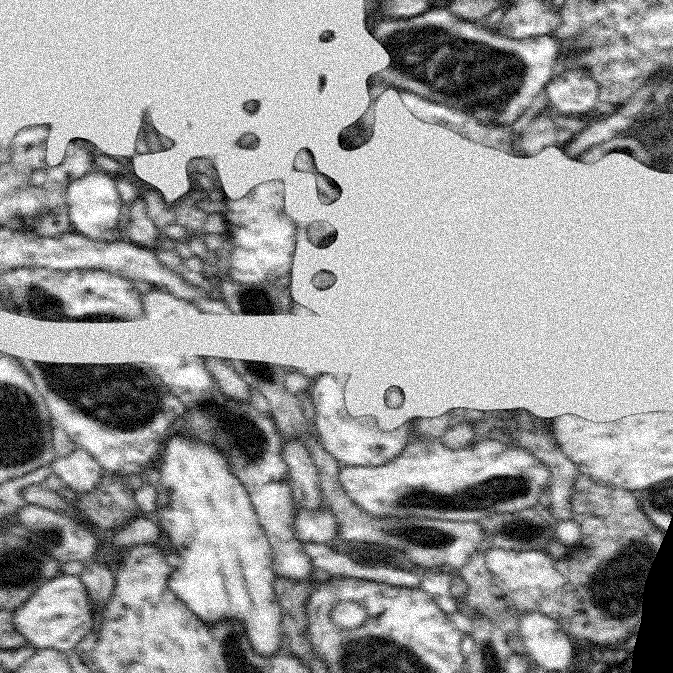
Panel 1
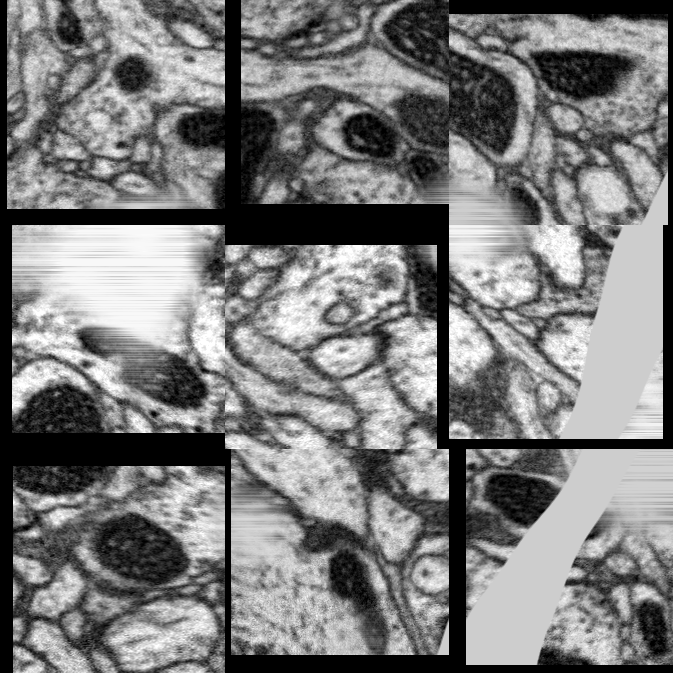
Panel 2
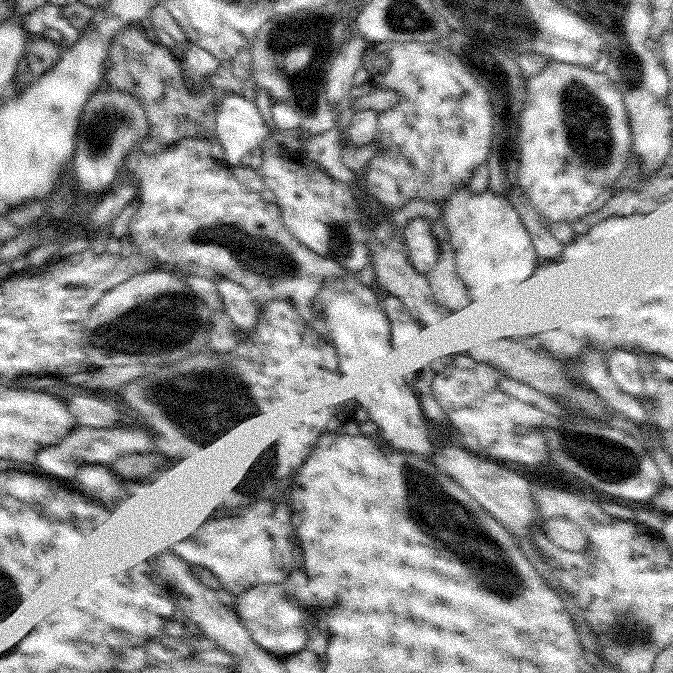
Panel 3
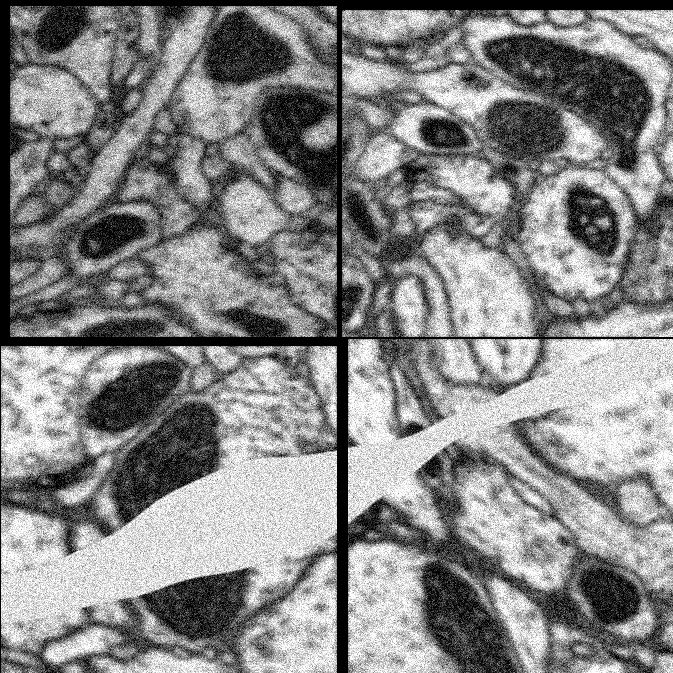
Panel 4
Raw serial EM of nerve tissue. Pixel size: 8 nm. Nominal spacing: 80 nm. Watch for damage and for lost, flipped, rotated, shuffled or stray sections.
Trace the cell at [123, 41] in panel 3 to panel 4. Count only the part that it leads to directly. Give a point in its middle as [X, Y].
[142, 182]

